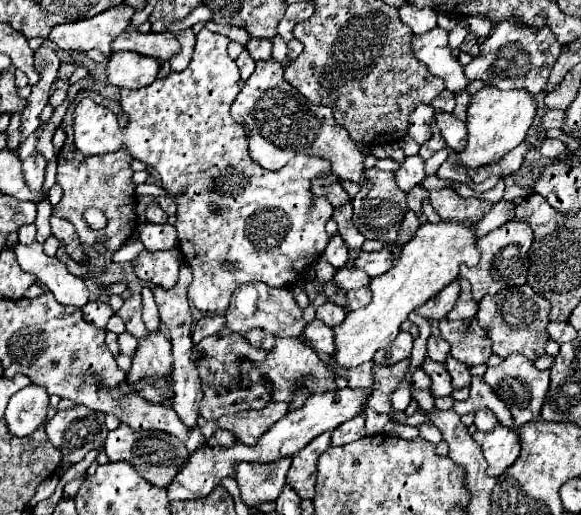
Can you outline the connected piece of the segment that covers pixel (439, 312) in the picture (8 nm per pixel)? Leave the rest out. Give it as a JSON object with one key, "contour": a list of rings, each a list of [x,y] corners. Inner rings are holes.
{"contour":[[[453,279],[435,297],[431,297],[425,305],[421,305],[417,309],[417,313],[423,315],[425,319],[437,319],[437,321],[441,321],[451,311],[451,307],[457,303],[457,297],[459,297],[459,281]]]}

